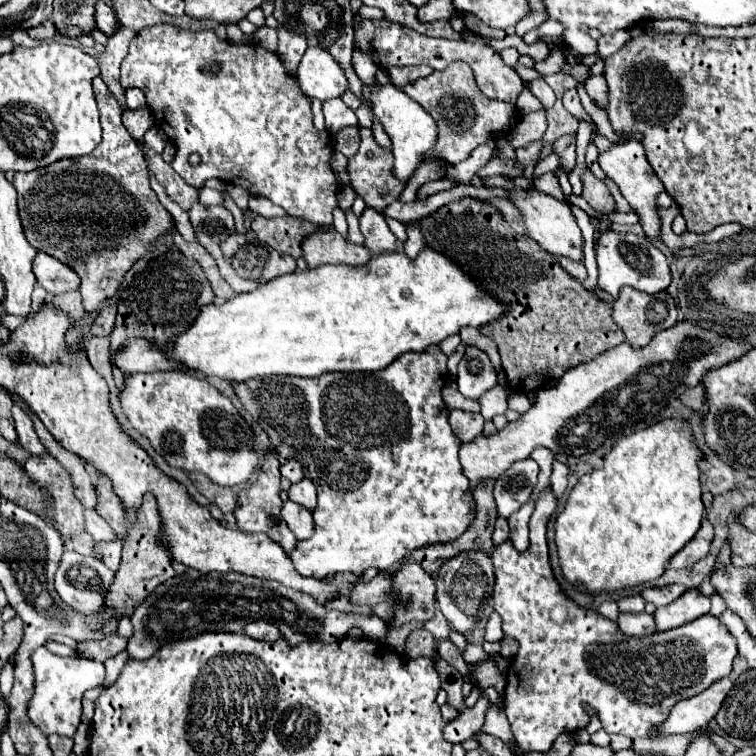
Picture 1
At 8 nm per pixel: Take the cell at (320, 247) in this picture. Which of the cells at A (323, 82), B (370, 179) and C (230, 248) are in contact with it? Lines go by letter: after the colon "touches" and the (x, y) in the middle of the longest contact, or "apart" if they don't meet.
A: apart
B: apart
C: apart

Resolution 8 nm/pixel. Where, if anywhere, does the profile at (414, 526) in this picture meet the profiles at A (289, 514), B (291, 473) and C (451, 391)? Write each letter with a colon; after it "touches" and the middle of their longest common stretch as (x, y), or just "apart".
A: touches (313, 528)
B: touches (300, 463)
C: touches (443, 397)

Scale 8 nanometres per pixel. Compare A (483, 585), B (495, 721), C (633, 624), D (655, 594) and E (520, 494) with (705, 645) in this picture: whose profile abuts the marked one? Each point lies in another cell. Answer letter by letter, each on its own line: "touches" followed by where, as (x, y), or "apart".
A: touches (494, 578)
B: touches (510, 729)
C: touches (626, 634)
D: apart
E: touches (520, 506)

